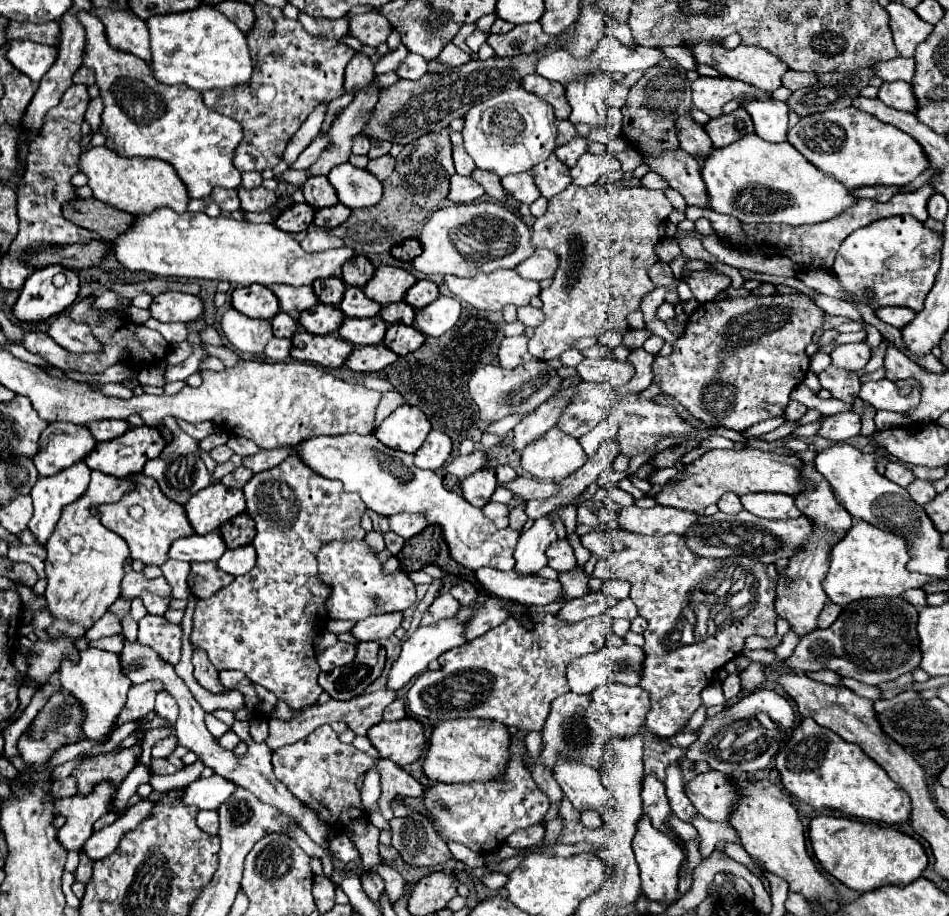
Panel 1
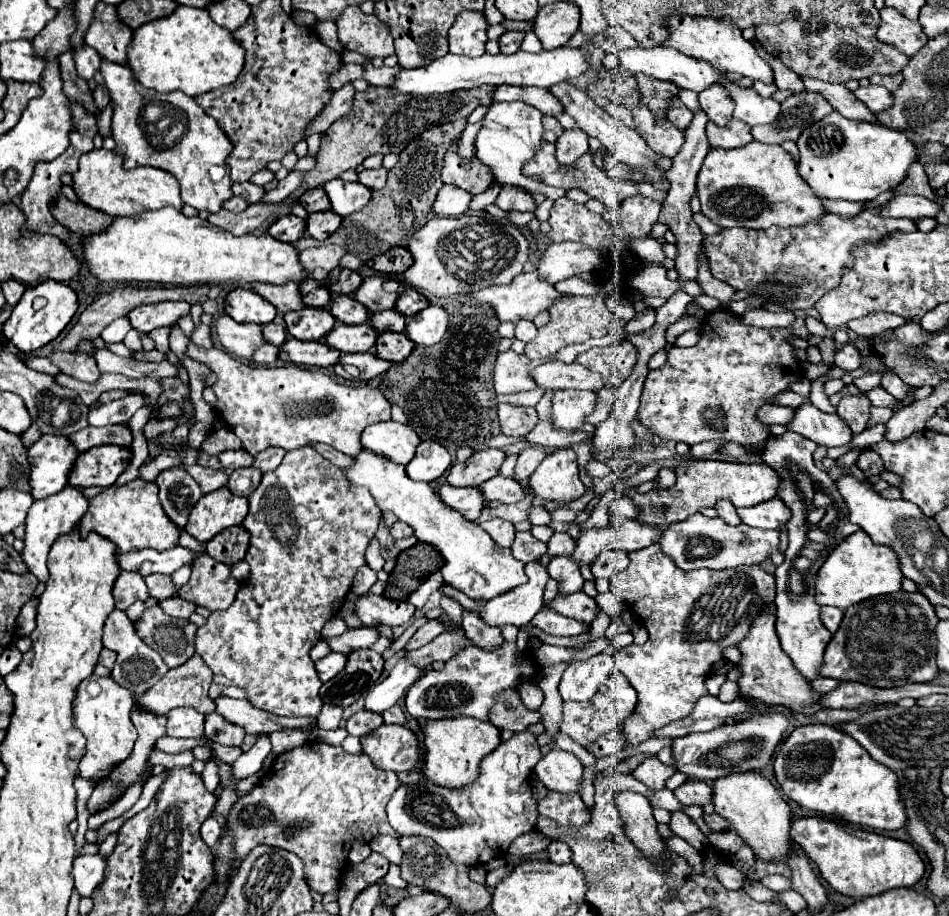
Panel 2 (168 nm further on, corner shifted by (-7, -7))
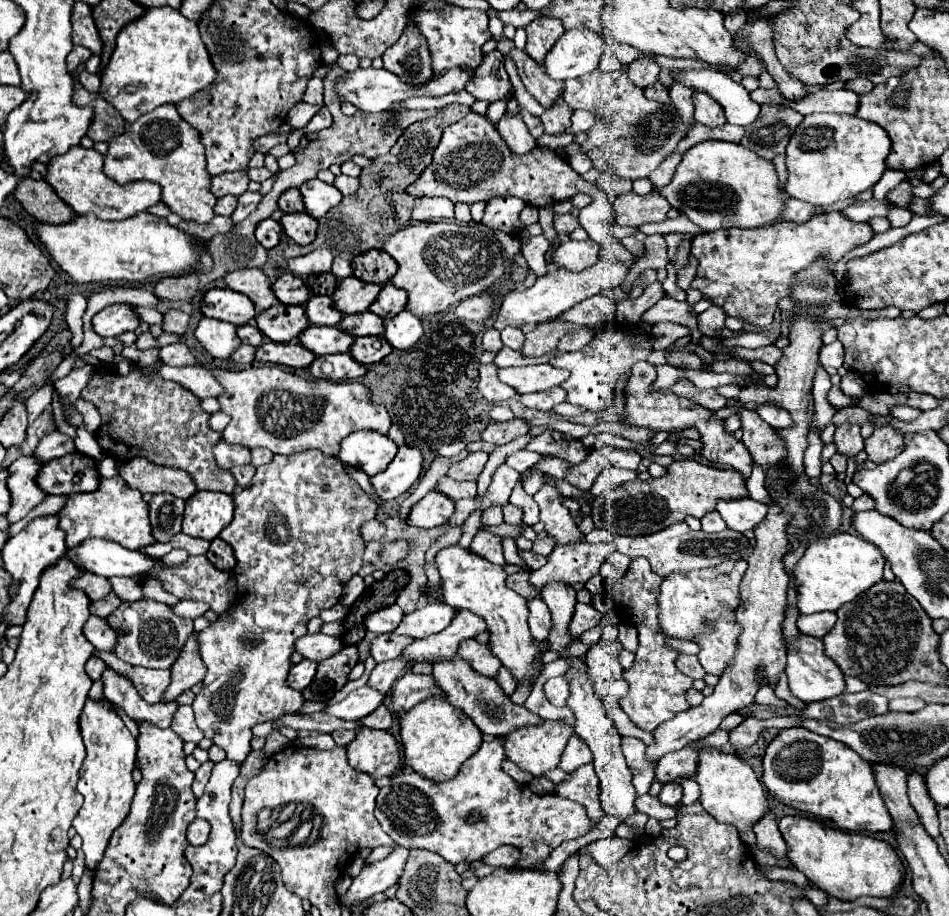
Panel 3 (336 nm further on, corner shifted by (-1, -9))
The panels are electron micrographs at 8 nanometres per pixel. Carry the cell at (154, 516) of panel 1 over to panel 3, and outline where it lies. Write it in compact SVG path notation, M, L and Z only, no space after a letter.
M122 476L100 478L100 484L94 492L66 496L66 504L58 512L58 518L60 518L60 528L66 532L68 548L78 546L86 538L114 540L130 550L138 550L140 546L154 544L154 538L150 534L148 504L142 500L142 494L138 490L126 486Z

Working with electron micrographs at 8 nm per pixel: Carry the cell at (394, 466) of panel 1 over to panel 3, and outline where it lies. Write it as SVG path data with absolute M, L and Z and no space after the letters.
M458 544L440 550L436 556L436 564L444 582L442 584L444 602L454 608L470 610L472 614L484 618L486 630L490 632L488 646L490 646L492 656L496 656L512 672L516 684L522 684L528 680L530 686L534 686L542 670L540 658L546 652L546 648L542 648L538 640L534 640L534 636L530 634L528 602L514 590L506 588L504 568L468 552L466 548L460 548Z

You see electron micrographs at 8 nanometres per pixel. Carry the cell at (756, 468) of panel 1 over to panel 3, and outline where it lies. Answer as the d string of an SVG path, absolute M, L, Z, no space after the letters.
M690 458L674 460L666 470L668 474L662 478L636 478L598 496L592 504L594 526L608 530L612 536L654 534L662 528L682 522L686 516L694 516L700 520L704 514L716 508L718 498L734 500L744 498L748 494L746 482L736 470L718 470Z

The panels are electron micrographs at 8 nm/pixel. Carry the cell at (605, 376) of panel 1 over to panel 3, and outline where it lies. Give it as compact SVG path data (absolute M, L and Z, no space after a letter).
M550 364L522 366L522 368L498 368L500 382L512 386L518 394L540 392L552 386L560 386L568 376L570 372L564 372Z

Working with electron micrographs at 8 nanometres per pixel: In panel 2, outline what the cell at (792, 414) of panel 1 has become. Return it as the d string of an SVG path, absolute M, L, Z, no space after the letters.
M770 404L770 406L762 406L758 412L758 420L766 424L788 424L788 420L792 418L794 418L794 408L790 406Z

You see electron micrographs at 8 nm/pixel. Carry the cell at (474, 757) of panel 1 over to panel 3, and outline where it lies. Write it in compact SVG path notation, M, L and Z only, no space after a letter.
M442 698L422 700L404 712L400 718L400 738L404 746L404 762L418 774L426 776L428 780L450 780L462 766L470 754L474 754L482 744L482 732L474 726L474 722L456 706Z

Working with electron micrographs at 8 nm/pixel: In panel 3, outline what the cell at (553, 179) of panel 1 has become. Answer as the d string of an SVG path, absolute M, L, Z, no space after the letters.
M504 112L504 116L496 124L502 138L508 142L510 150L514 154L526 154L532 148L536 148L536 140L530 136L526 124L520 116L510 116L510 112Z

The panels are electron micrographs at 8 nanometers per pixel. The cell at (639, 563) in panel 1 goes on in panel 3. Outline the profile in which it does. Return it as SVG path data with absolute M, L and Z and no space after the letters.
M638 558L630 564L628 574L624 574L620 580L616 580L612 584L612 592L614 592L618 610L622 614L626 614L626 618L636 622L636 630L638 630L638 638L640 638L636 662L630 670L624 672L624 678L630 684L630 690L620 700L620 706L630 716L630 720L646 732L654 732L654 728L658 724L662 724L664 720L670 720L678 712L688 710L690 706L686 702L686 690L692 688L692 680L688 676L684 676L682 672L678 672L678 668L674 666L678 652L664 646L664 642L668 638L664 636L664 632L658 626L658 602L656 602L658 592L660 592L660 582L662 582L662 578L658 574L650 572L648 560Z

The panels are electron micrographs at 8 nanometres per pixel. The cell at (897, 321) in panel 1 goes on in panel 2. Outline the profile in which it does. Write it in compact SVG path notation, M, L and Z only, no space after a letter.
M868 314L868 316L862 316L858 320L850 320L848 322L848 328L854 330L856 334L864 334L864 336L874 336L874 334L880 334L884 330L890 330L890 328L896 328L896 326L902 326L906 324L906 318L902 316L896 316L896 314Z

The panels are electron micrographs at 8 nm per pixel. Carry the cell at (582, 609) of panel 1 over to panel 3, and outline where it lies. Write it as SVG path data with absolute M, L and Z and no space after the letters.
M534 598L532 602L528 602L530 608L530 632L536 640L546 640L552 628L552 620L550 620L550 612L544 604L542 598Z

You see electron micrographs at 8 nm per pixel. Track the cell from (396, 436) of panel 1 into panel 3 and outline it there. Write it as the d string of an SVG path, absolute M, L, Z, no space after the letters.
M362 430L362 432L354 432L346 440L342 440L340 452L336 458L344 466L358 468L358 470L366 472L368 476L374 476L390 464L390 460L396 456L396 452L398 452L398 448L392 440L388 440L388 436Z

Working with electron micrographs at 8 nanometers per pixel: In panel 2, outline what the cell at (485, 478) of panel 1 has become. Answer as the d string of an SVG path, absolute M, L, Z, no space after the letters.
M442 484L440 498L444 504L464 514L468 520L480 518L484 508L484 496L480 494L480 488L454 488L454 486Z

